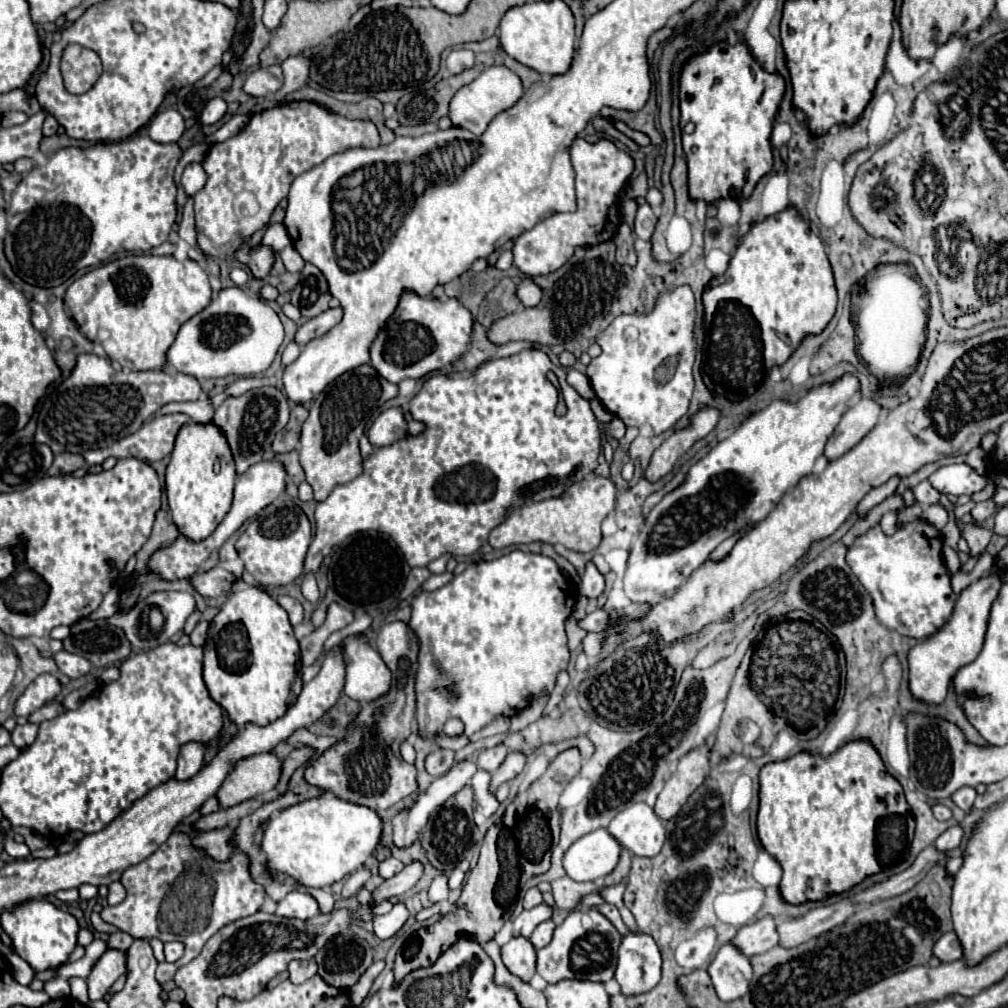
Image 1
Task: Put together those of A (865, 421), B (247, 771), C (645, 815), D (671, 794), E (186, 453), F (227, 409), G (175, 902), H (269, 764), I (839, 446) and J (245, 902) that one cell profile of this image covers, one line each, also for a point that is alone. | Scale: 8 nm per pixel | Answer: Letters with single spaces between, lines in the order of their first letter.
A I
B H
C
D
E
F
G J

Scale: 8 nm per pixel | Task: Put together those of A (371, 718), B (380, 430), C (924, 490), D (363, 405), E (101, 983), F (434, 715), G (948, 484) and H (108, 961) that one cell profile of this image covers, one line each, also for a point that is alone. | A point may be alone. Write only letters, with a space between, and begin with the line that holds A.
A
B
C
D
E H
F
G

